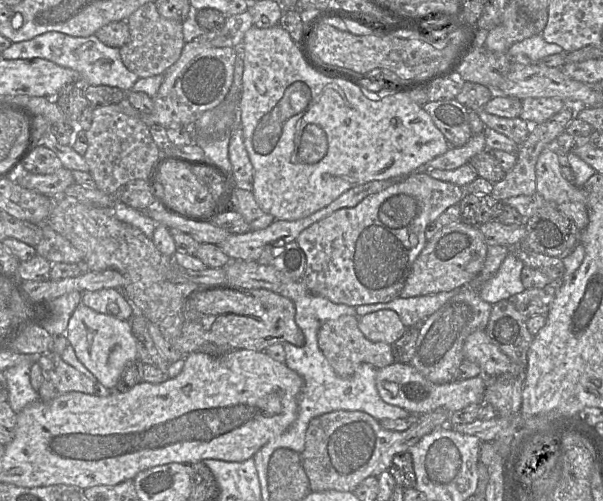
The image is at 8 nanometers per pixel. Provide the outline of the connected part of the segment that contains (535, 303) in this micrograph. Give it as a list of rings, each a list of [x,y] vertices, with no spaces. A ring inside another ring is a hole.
[[[560,283],[548,284],[544,288],[525,289],[510,297],[509,300],[527,317],[547,315],[559,287]]]

